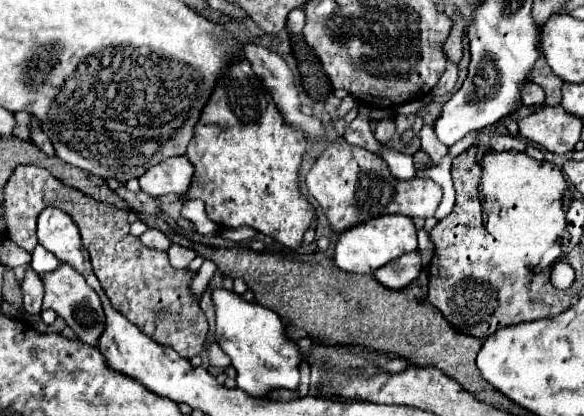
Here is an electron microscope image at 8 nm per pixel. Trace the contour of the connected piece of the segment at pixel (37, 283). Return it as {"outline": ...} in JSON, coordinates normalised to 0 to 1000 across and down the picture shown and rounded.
{"outline":[[[46,642],[46,651],[43,651],[36,700],[39,700],[39,738],[43,738],[43,748],[46,752],[70,752],[74,675],[53,642]]]}

